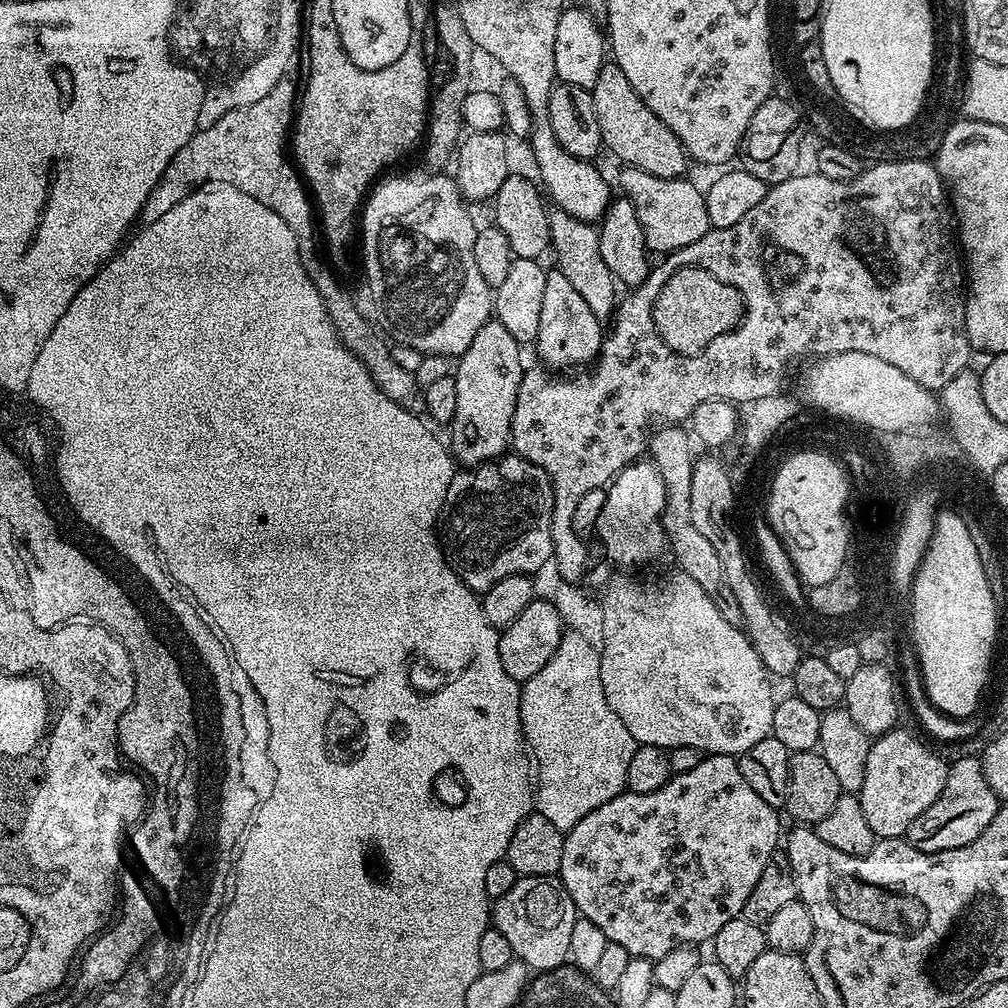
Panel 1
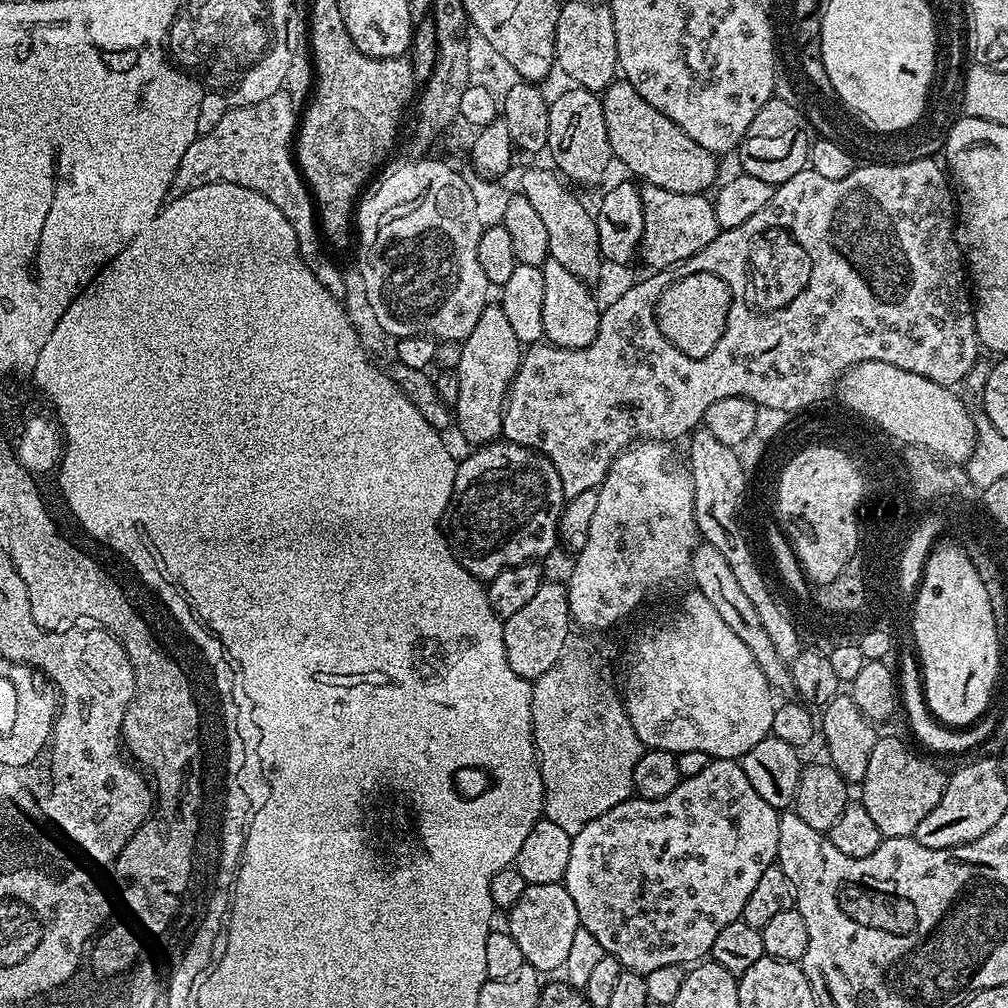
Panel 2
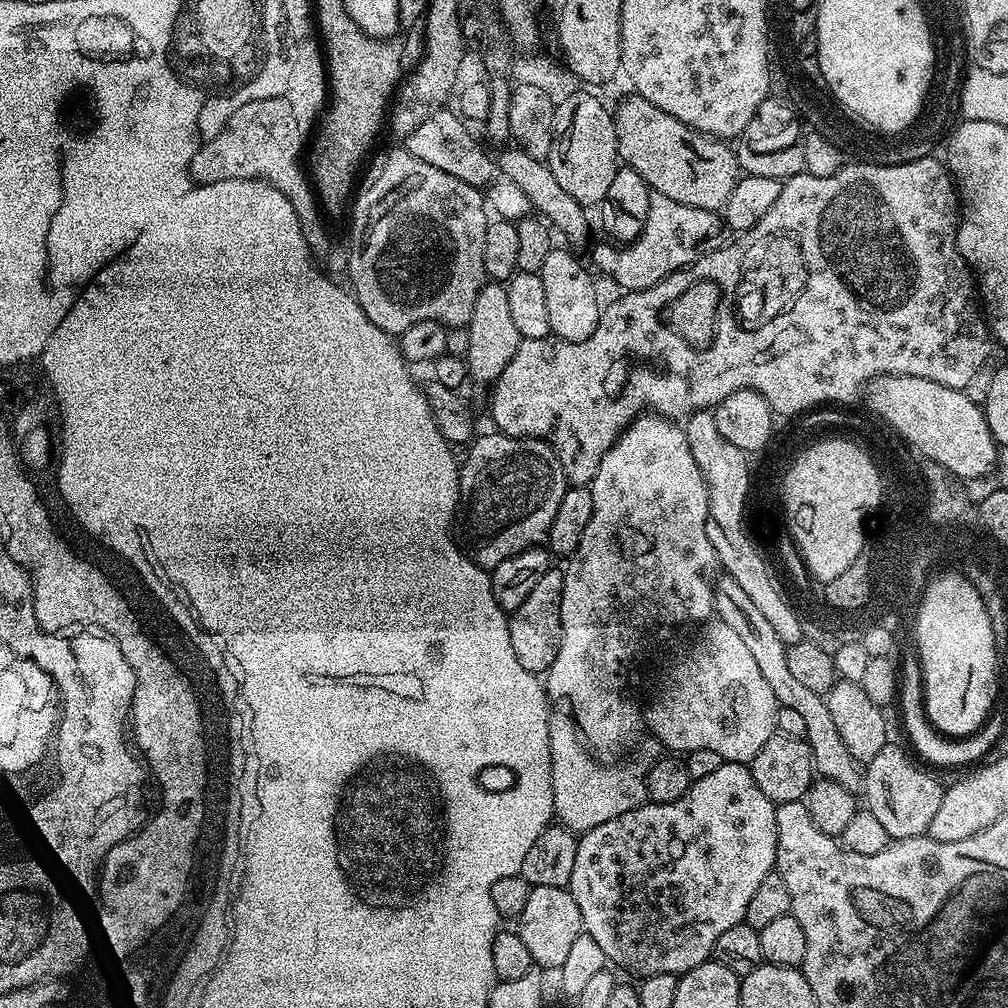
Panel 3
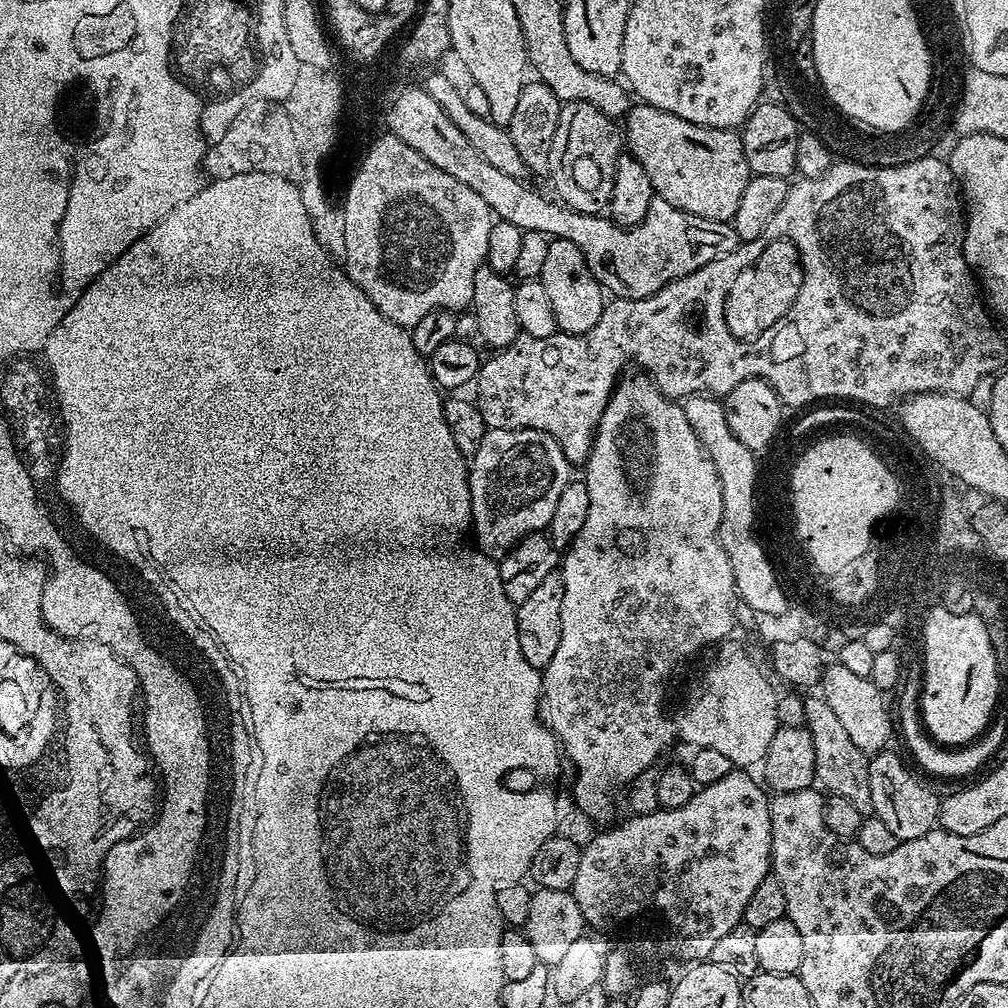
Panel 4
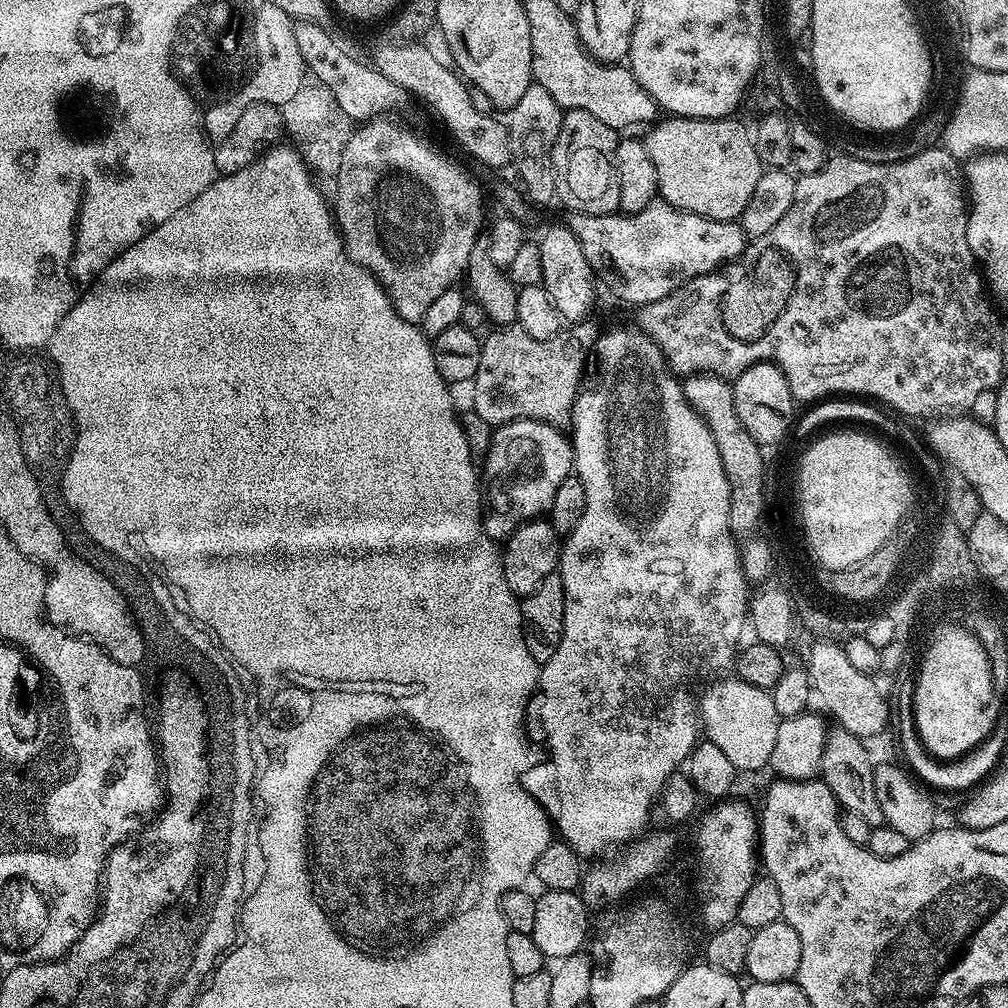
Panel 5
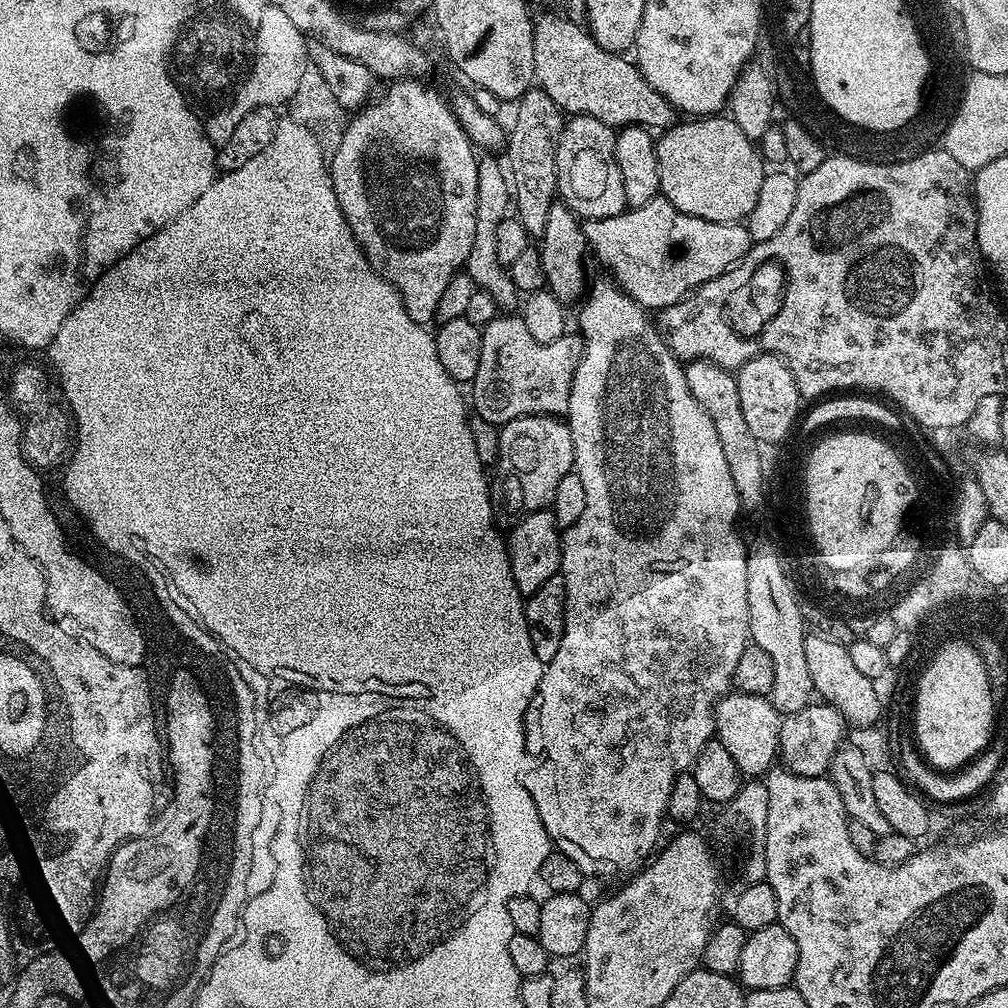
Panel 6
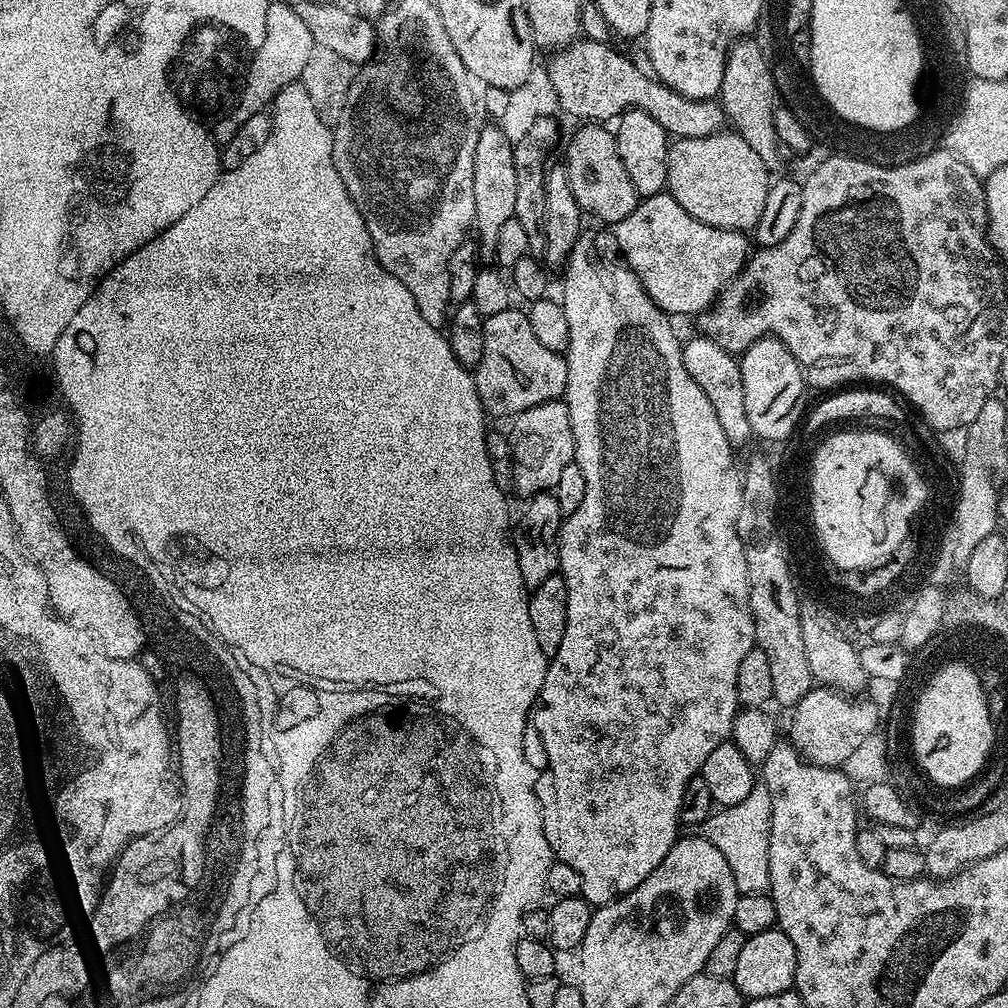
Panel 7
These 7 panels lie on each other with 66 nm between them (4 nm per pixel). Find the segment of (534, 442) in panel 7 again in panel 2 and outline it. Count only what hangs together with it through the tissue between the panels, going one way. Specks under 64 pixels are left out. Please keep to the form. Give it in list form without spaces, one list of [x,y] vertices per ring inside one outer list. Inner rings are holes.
[[[503,438],[479,445],[456,465],[446,513],[446,535],[456,561],[481,582],[492,580],[510,566],[543,561],[543,556],[558,548],[560,512],[565,499],[562,478],[558,478],[558,470],[542,453]]]

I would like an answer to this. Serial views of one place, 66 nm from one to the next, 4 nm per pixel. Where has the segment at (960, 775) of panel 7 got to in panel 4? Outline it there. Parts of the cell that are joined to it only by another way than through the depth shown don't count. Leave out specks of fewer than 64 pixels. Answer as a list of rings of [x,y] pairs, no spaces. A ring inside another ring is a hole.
[[[932,607],[924,620],[920,714],[929,736],[937,743],[961,746],[984,731],[989,714],[992,663],[988,636],[980,618],[956,617],[948,607]]]

